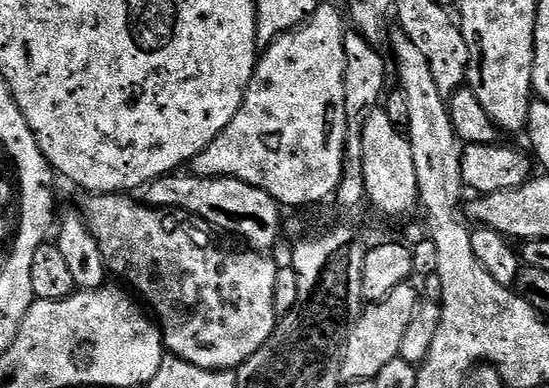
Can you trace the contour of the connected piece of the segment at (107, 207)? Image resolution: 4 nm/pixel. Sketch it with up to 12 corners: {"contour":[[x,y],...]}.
{"contour":[[118,193],[81,212],[166,352],[235,371],[277,324],[274,256]]}

